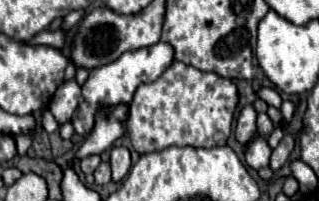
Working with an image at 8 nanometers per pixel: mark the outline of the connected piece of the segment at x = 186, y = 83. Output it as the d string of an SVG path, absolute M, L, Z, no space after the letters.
M175 60L157 80L141 84L129 104L127 134L139 154L169 146L223 146L237 106L237 86L215 72L203 72Z

